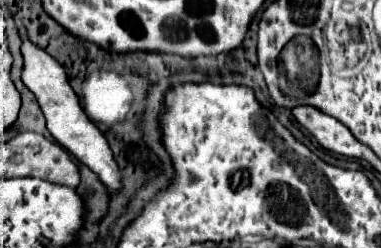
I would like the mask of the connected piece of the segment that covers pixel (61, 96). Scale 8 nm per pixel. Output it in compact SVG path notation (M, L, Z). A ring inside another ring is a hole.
M19 26L19 34L21 34L21 54L23 54L21 80L35 94L35 98L37 98L37 102L39 102L39 106L41 106L45 118L47 118L47 130L77 160L81 160L85 166L89 166L101 178L101 182L107 188L111 188L113 192L119 192L123 188L123 180L121 180L119 166L117 166L117 162L113 158L113 152L109 148L109 142L101 134L101 130L83 112L83 108L79 104L79 98L75 96L75 92L71 90L71 86L67 82L65 70L61 68L61 64L55 58L51 58L45 50L35 46L27 38L27 32L25 32L23 26Z

